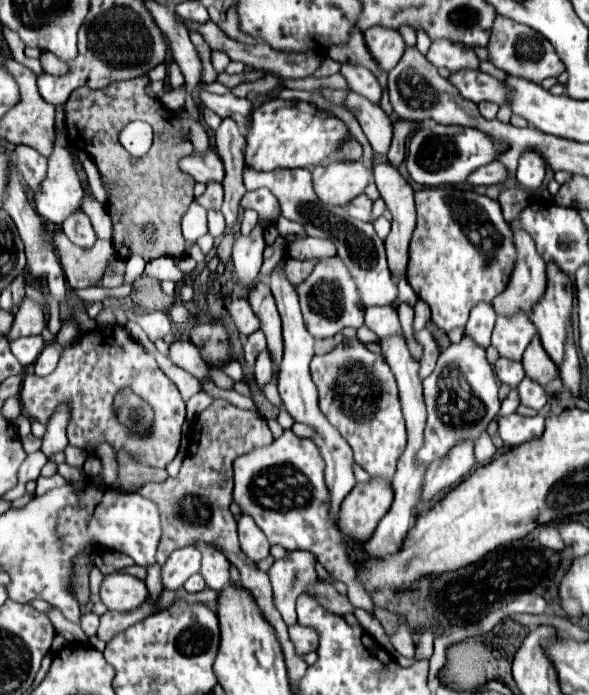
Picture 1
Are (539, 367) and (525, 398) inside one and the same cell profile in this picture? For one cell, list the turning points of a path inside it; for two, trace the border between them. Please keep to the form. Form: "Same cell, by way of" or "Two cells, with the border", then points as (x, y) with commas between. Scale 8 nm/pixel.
Two cells, with the border (526, 377), (533, 380), (533, 382), (539, 384), (539, 386), (542, 386), (545, 389), (545, 392), (548, 392), (548, 399), (550, 401)

